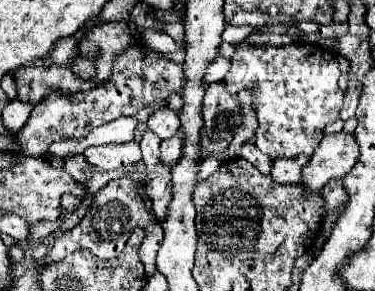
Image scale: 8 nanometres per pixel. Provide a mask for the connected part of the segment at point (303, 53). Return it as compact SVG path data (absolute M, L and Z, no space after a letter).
M240 43L230 61L232 67L222 83L230 95L252 91L252 109L258 119L254 145L272 161L300 153L310 157L324 137L324 127L338 119L344 103L344 91L338 87L340 69L336 53L312 43L288 43L280 47Z

